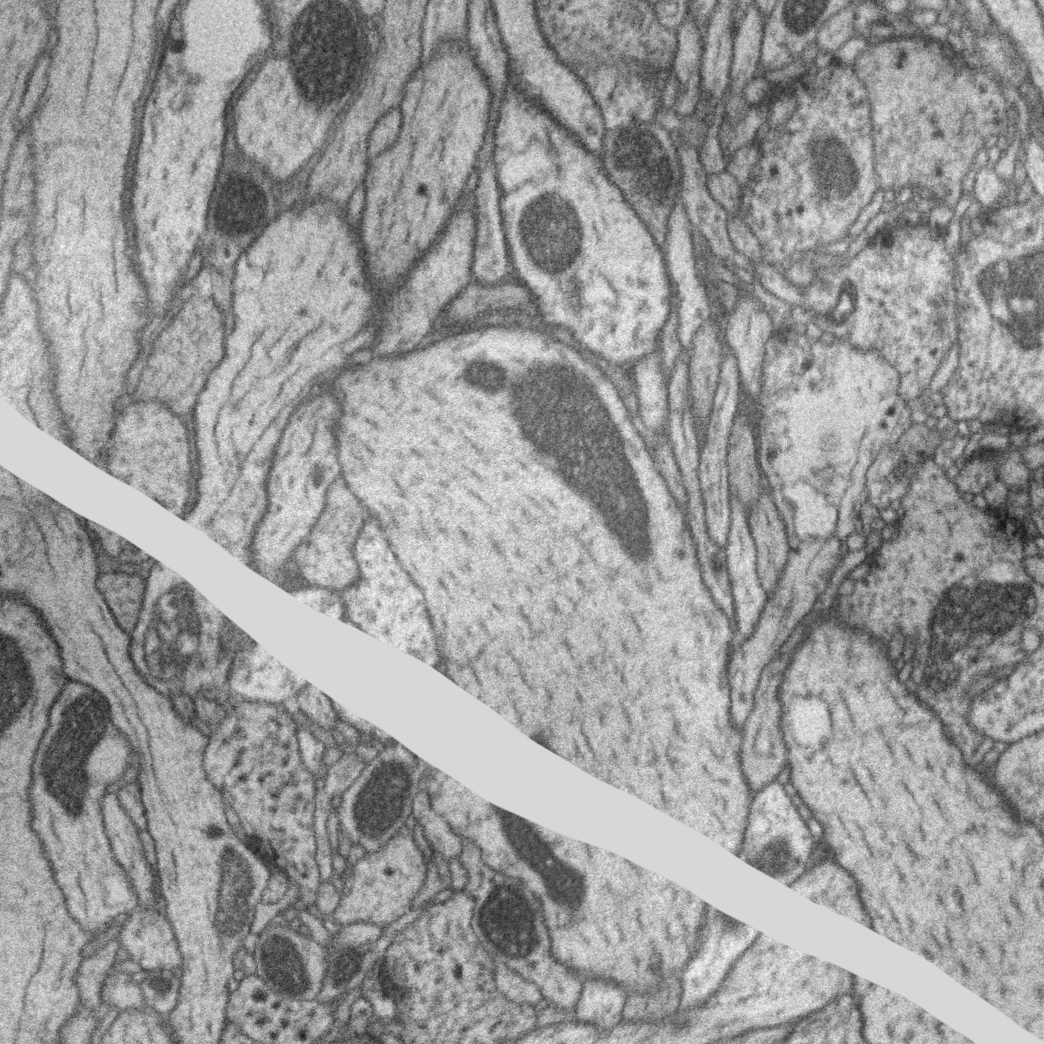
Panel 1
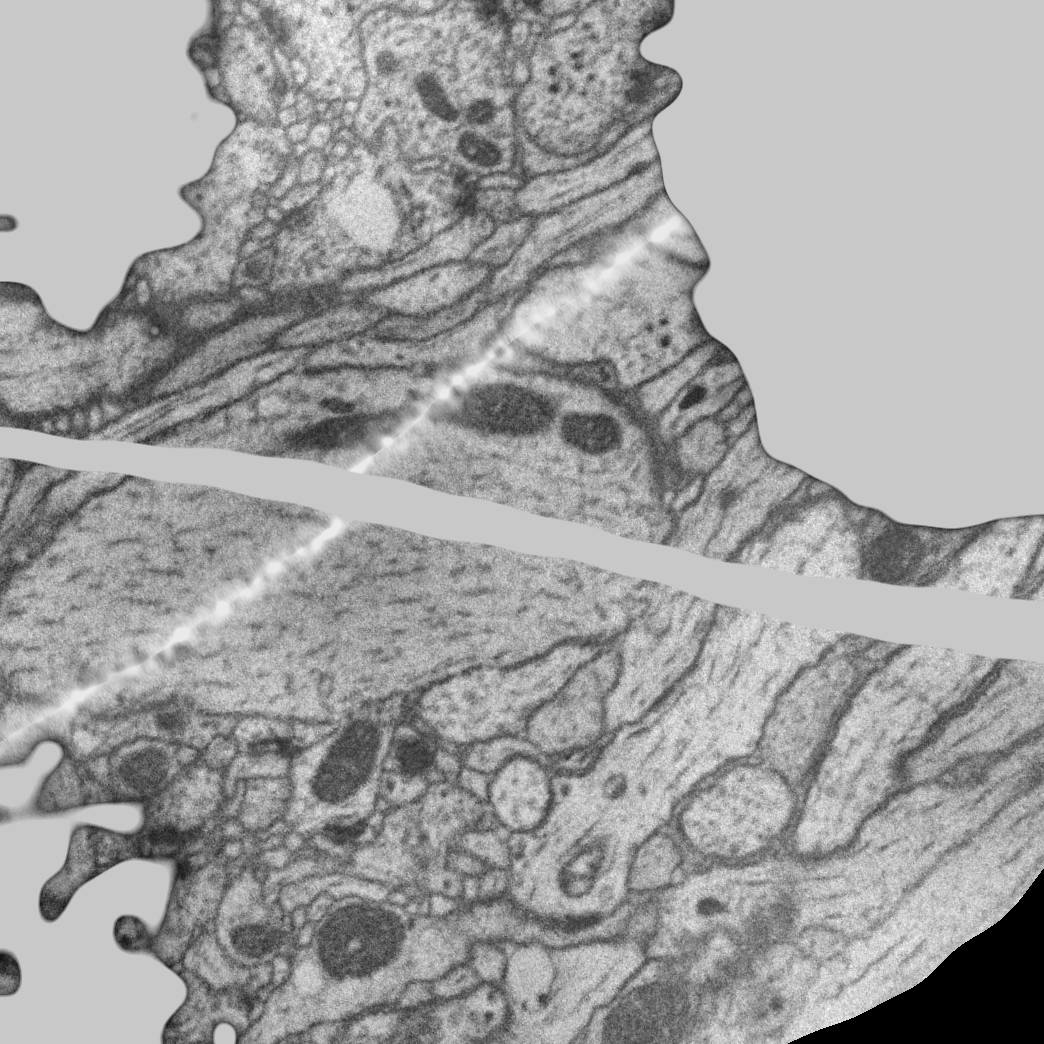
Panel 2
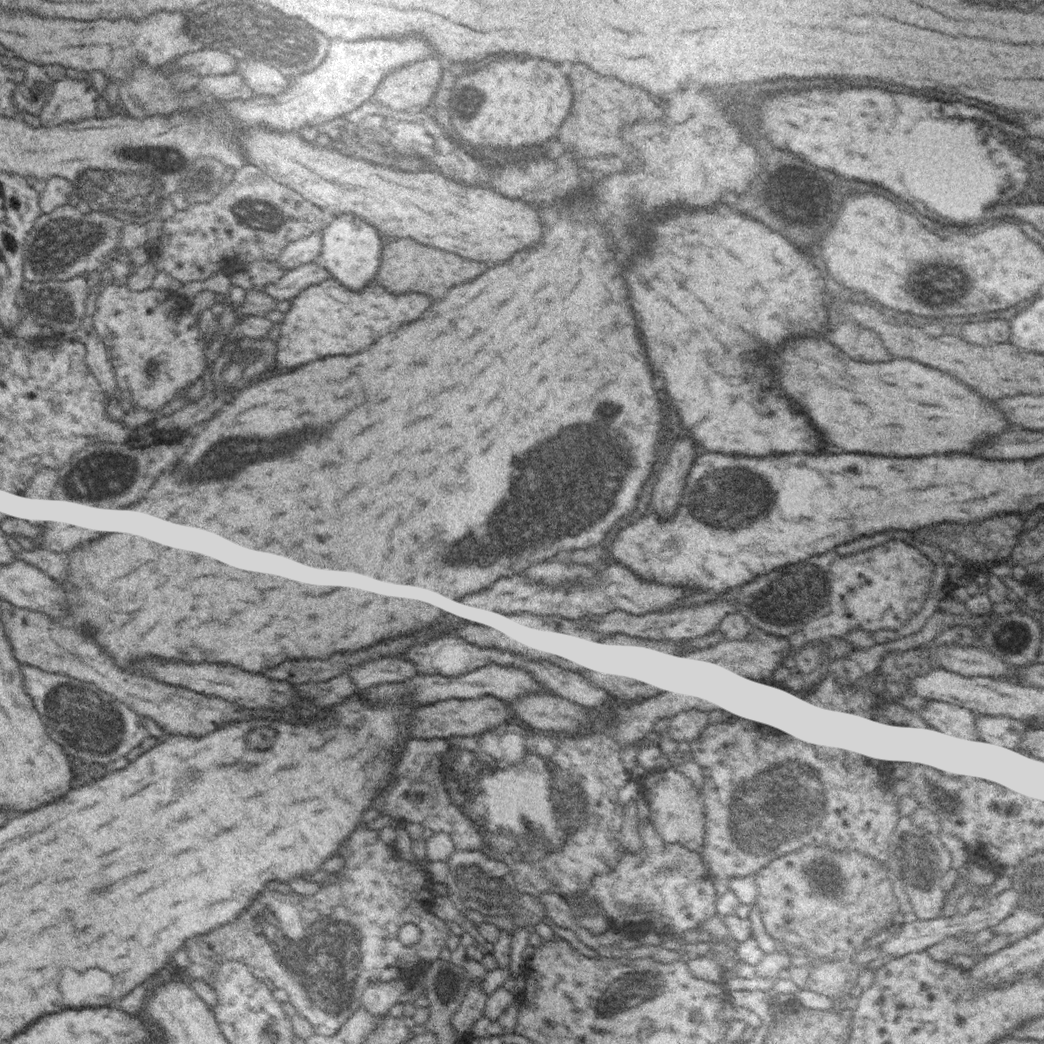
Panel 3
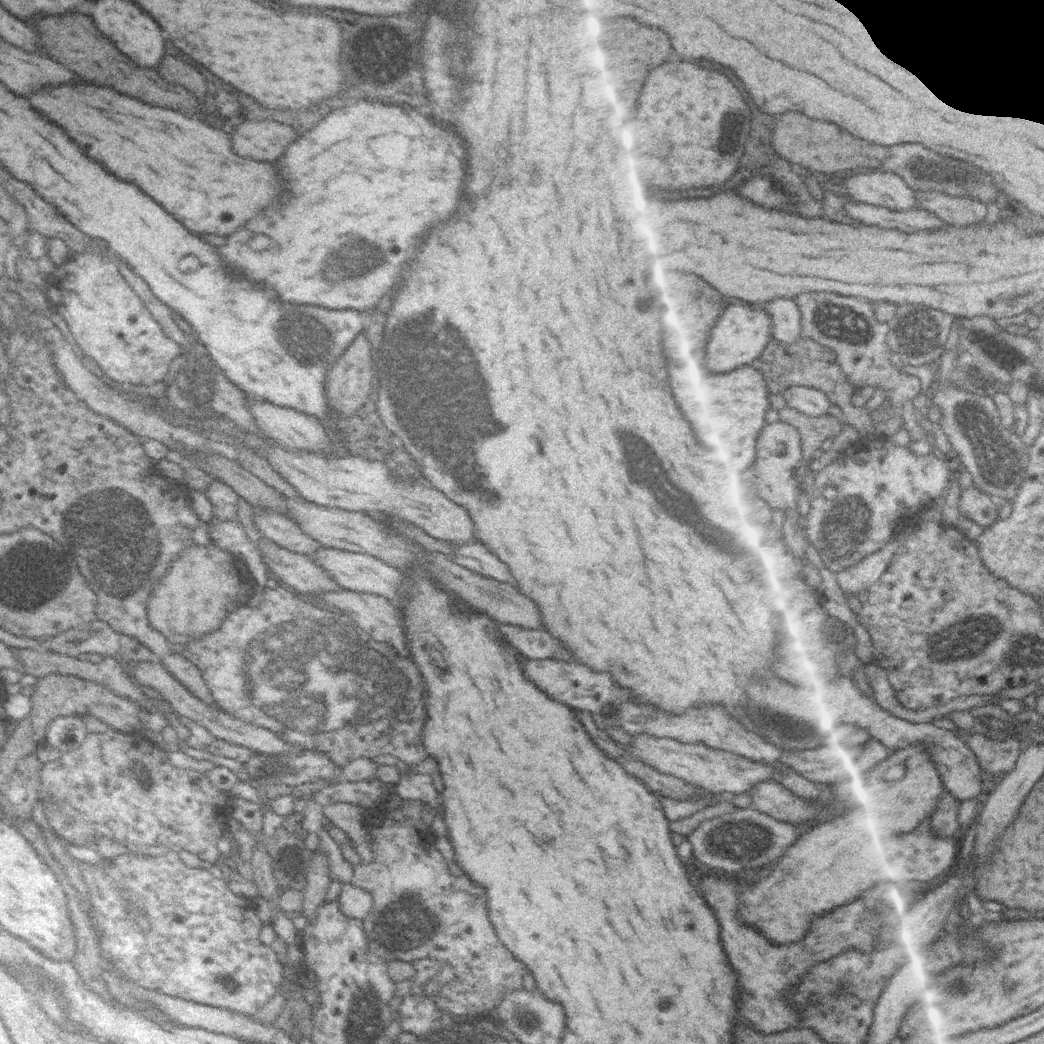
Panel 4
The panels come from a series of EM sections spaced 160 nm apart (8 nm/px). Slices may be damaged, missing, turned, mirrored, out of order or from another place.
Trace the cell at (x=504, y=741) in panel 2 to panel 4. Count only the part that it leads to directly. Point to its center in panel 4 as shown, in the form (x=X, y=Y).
(x=808, y=402)

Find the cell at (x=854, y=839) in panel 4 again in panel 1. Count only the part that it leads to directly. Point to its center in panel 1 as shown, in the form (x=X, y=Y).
(x=795, y=968)

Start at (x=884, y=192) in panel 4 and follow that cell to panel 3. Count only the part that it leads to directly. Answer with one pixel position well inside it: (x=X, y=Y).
(x=264, y=80)

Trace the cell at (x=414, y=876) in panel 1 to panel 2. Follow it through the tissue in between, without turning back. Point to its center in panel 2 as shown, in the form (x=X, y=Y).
(x=264, y=799)

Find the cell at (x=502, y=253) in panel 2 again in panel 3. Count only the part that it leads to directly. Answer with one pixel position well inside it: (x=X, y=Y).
(x=376, y=672)

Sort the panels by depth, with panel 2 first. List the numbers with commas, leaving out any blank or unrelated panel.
2, 1, 3, 4

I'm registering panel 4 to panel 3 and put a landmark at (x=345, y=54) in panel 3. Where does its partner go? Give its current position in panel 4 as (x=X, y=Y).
(x=863, y=147)

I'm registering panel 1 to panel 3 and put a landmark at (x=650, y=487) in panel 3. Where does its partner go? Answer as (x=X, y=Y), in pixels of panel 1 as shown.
(x=540, y=314)

